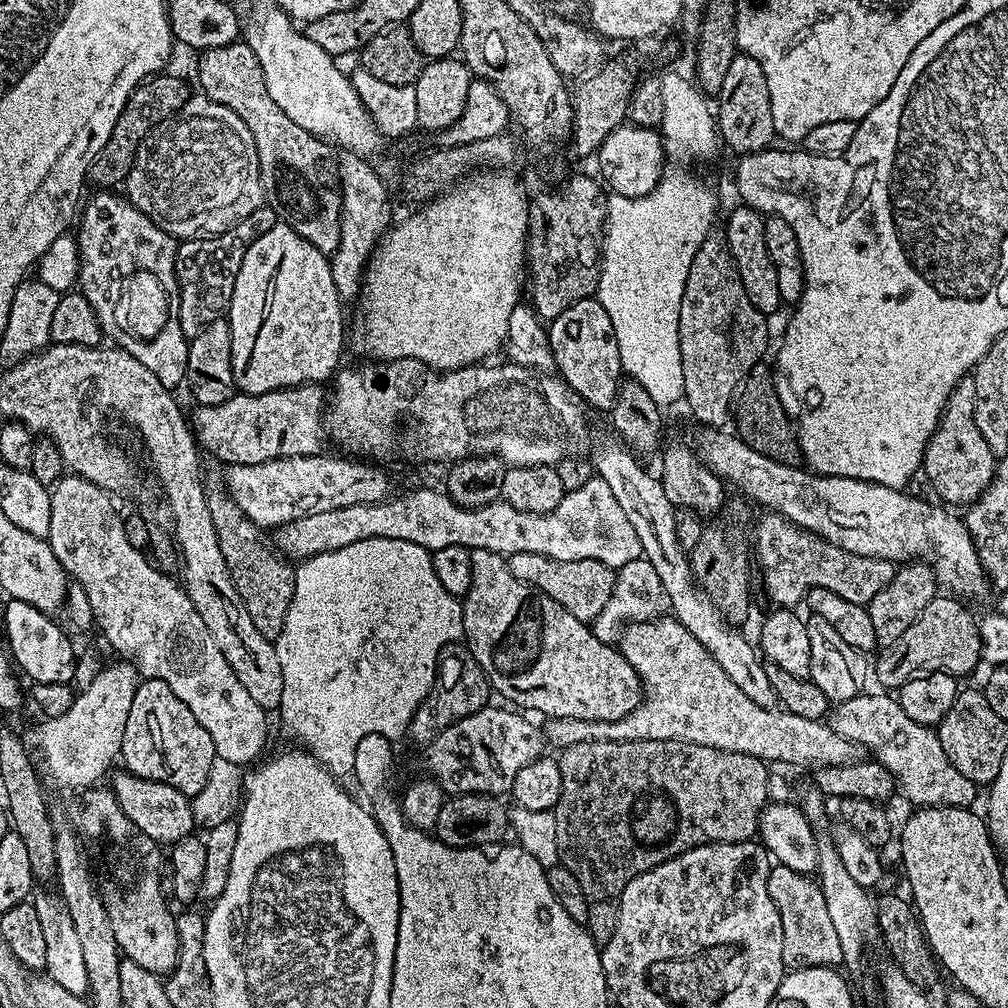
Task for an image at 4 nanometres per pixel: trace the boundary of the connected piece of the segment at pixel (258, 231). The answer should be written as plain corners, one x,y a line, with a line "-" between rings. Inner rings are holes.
262,206
254,210
254,214
246,214
246,218
216,236
185,240
177,247
176,280
180,283
180,321
185,333
195,333
227,313
246,250
258,237
266,234
266,230
278,223
277,209
268,207

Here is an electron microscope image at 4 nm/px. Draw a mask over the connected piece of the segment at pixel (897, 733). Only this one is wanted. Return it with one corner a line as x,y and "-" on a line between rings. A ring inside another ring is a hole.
861,694
849,700
839,701
829,711
826,723
830,730
842,734
846,738
859,744
861,749
870,751
874,754
874,759
879,762
886,770
892,772
893,777
898,781
898,792
902,797
905,796
910,803
916,804
921,809
925,808
972,808
975,805
976,792
978,786
970,782
970,778
965,778
950,758
946,758
946,750
942,750
942,742
939,735
929,725
914,722
914,718
909,718
906,710
902,710
899,699
892,694
880,694
884,696
868,696

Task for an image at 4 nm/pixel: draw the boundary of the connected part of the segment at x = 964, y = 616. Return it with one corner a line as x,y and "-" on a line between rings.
937,594
930,606
926,606
926,610
918,614
910,630
906,630
906,634
902,634
902,638
898,638
894,646
879,653
880,657
874,660
874,680
884,687
881,689
898,690
914,678
935,672
963,678
982,664
980,626
977,617
972,617
971,610
964,604
967,603
951,595

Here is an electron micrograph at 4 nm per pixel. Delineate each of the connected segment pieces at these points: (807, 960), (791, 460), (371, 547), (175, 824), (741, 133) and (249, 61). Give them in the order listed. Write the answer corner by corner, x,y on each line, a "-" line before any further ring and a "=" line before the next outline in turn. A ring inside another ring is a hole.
773,863
768,869
768,889
782,918
782,954
789,969
826,968
844,960
834,922
819,883
811,875
=
764,362
755,364
743,377
742,387
734,400
735,431
741,440
758,450
758,454
766,454
766,458
774,458
774,462
782,462
786,466
797,466
802,460
800,443
796,441
795,427
778,398
773,369
766,365
=
366,538
362,542
354,542
354,546
342,546
338,550
323,552
310,556
295,565
296,581
292,605
286,614
286,626
282,626
282,634
274,642
278,654
278,666
282,666
282,702
278,715
284,724
301,740
308,755
327,768
337,777
351,773
354,769
354,750
358,750
358,742
366,738
366,734
382,734
389,738
404,736
412,716
421,702
427,698
428,691
438,679
438,665
442,653
449,646
455,645
464,634
464,606
457,597
452,596
438,582
438,574
434,574
432,552
418,546
414,542
402,542
394,538
=
127,770
119,771
113,771
110,776
112,793
118,798
118,806
122,806
122,814
126,814
126,818
130,818
130,822
134,822
134,826
138,826
142,834
146,834
161,846
173,846
193,835
192,828
195,829
197,823
189,797
174,790
174,786
143,780
=
738,54
730,62
726,82
718,97
720,109
715,109
716,127
719,139
728,148
736,151
737,157
751,156
753,152
763,152
774,140
774,114
770,110
770,86
766,86
766,74
754,58
=
248,43
205,48
199,56
200,88
204,91
201,93
215,104
234,110
234,114
246,122
258,150
260,177
265,189
276,195
279,211
288,215
286,223
319,252
335,252
340,237
342,198
336,173
338,160
335,155
332,157
328,144
321,137
302,130
298,122
290,122
290,118
278,110
278,102
274,102
270,90
266,90
262,66
258,66
258,58

